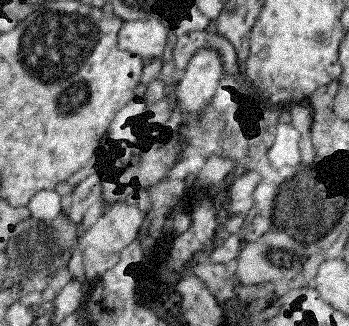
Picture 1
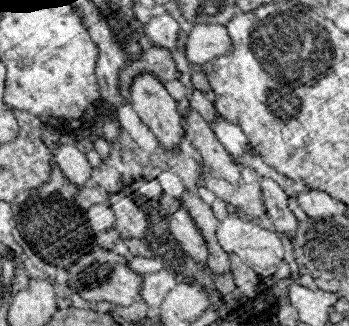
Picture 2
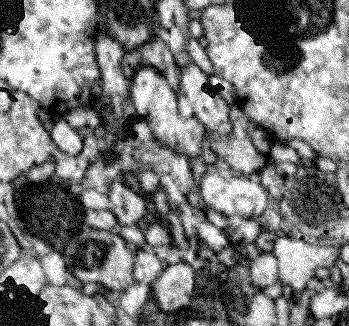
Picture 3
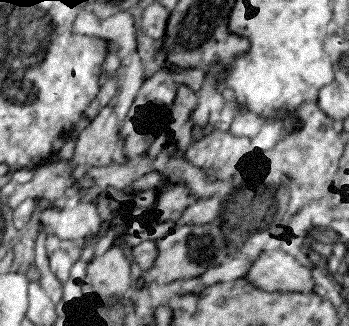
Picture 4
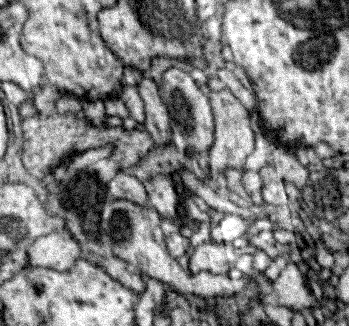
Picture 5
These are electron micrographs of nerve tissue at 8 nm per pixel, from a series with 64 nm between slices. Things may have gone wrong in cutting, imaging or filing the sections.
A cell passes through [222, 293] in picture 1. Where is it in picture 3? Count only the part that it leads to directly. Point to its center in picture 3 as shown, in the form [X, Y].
[149, 267]

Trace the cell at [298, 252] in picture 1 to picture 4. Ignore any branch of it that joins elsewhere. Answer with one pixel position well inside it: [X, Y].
[184, 252]

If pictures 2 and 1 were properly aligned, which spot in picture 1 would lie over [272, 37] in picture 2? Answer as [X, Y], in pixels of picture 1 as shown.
[72, 35]

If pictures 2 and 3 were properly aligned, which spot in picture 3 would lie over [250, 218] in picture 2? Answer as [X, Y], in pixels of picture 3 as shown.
[234, 168]

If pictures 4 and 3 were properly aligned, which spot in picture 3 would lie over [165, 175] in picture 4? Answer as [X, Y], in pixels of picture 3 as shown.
[144, 180]

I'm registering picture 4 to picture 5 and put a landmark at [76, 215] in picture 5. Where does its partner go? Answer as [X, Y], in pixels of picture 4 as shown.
[245, 234]

